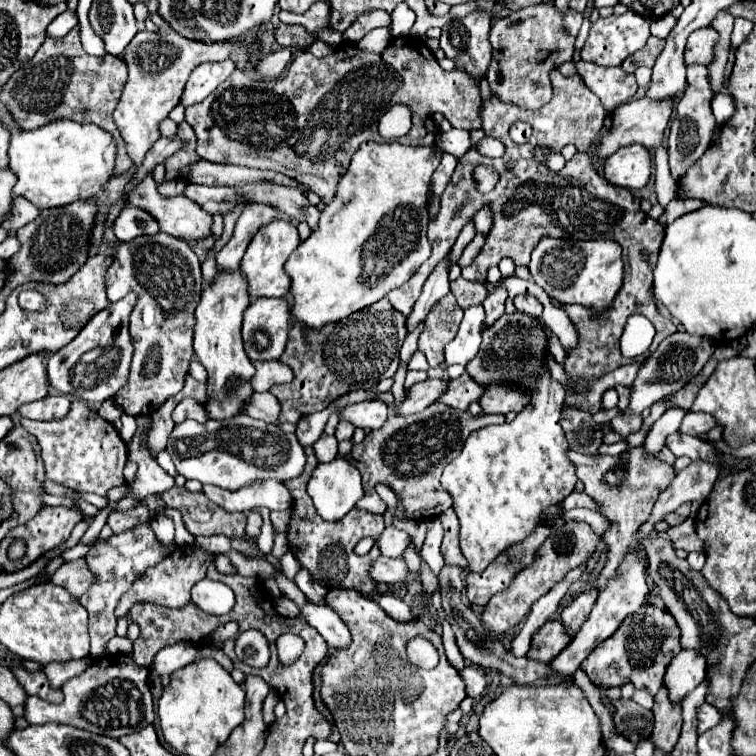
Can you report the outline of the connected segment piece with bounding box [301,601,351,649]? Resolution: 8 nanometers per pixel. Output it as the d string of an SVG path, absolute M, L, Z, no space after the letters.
M307 601L301 607L301 617L321 633L321 637L327 641L329 649L345 649L349 645L349 641L351 641L349 629L331 607Z

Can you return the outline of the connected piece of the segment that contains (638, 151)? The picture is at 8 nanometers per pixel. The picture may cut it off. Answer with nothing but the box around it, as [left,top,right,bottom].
[605,145,651,189]

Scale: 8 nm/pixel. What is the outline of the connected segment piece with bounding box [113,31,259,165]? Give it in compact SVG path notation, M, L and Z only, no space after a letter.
M139 31L133 41L127 45L123 53L123 61L127 65L129 77L123 87L123 95L119 99L117 109L113 111L113 121L125 139L127 155L135 165L141 165L145 159L145 153L151 149L151 145L161 137L159 123L167 119L167 115L179 105L183 87L187 83L187 77L191 71L207 61L223 61L231 55L231 51L243 49L249 57L259 55L259 45L231 45L231 43L213 43L205 45L199 41L191 41L181 37L175 31L167 33L151 33L151 31Z

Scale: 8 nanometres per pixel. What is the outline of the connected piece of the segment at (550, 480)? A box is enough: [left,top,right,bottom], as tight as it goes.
[441,313,577,573]

